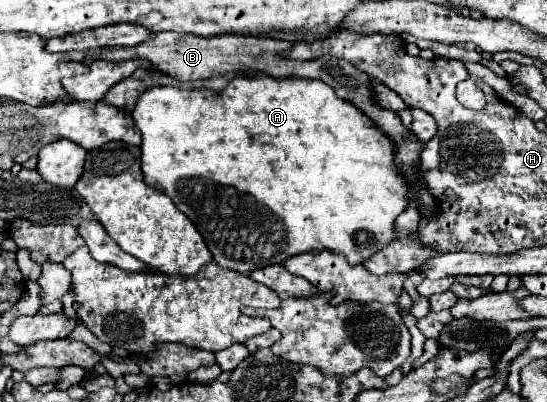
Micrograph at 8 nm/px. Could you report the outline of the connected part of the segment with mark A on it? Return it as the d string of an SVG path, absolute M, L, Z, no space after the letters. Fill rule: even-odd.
M243 72L241 76L233 78L221 92L213 92L207 88L173 88L173 86L151 86L145 92L139 94L137 104L131 112L135 120L135 128L141 132L141 170L145 176L145 182L167 194L175 206L191 218L199 234L203 236L207 248L213 254L213 260L229 270L249 274L257 268L265 268L271 264L281 264L285 258L305 252L321 252L323 248L329 248L333 252L343 252L351 264L363 262L367 256L373 256L383 246L387 246L393 238L393 224L395 218L407 208L407 188L395 176L395 164L393 164L393 148L387 136L367 120L353 104L347 104L345 100L339 100L331 86L323 84L321 80L305 80L305 78L273 78L269 74L257 74L257 72Z

